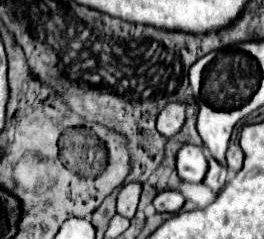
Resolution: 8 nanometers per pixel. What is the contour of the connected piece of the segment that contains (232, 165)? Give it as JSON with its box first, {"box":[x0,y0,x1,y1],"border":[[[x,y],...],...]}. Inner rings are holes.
{"box":[226,143,244,171],"border":[[[232,143],[230,149],[228,149],[228,153],[226,153],[226,165],[228,165],[228,169],[240,171],[242,169],[242,161],[244,161],[242,149],[236,143]]]}

